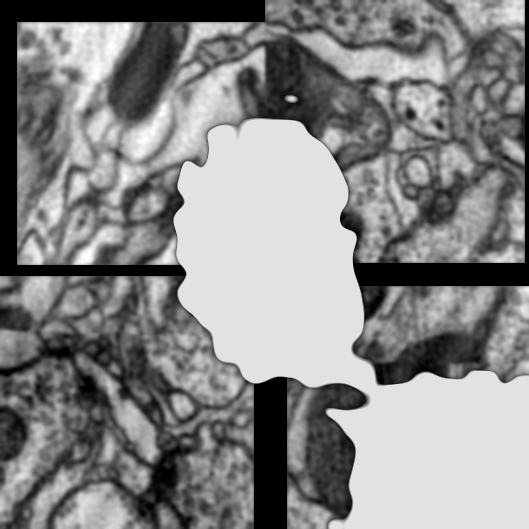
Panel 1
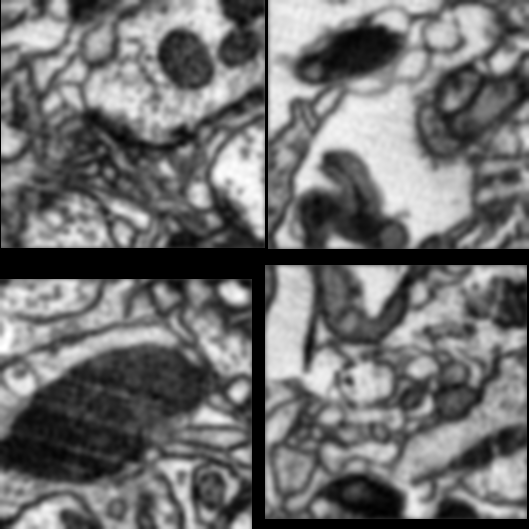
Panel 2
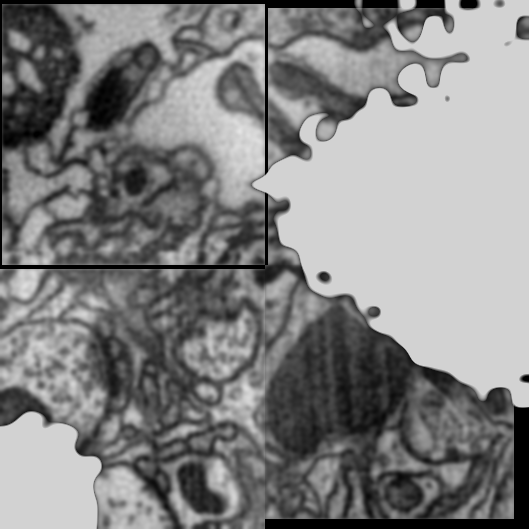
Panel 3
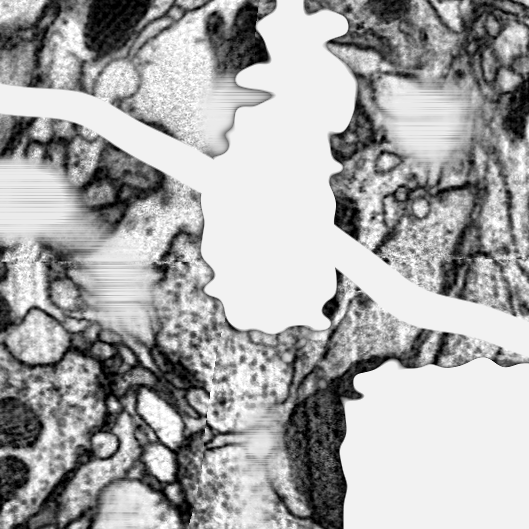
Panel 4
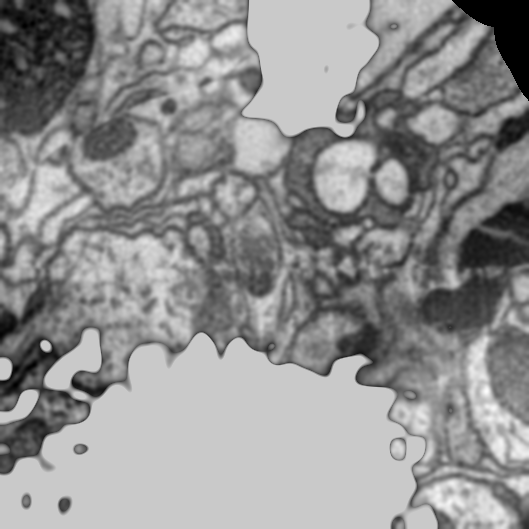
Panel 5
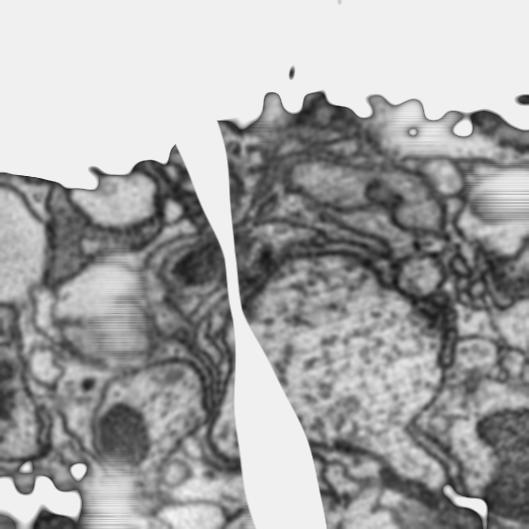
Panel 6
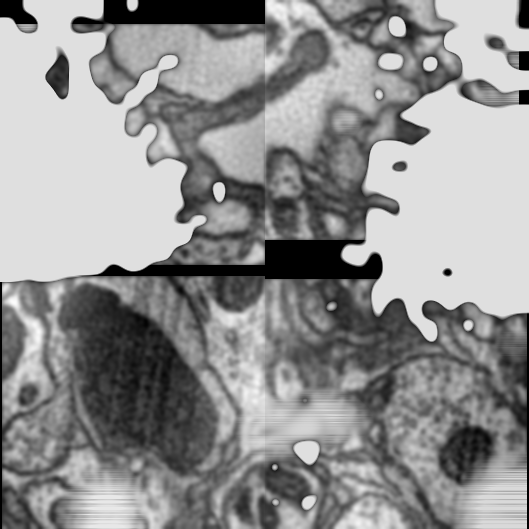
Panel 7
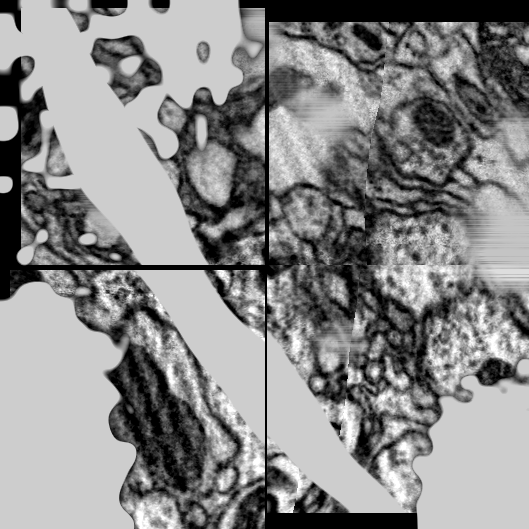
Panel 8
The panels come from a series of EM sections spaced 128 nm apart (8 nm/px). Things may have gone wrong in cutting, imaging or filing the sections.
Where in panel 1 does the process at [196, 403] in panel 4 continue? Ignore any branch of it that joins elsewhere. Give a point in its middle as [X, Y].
[183, 409]

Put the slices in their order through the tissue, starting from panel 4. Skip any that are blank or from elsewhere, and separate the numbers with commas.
4, 1, 2, 3, 7, 8, 5, 6

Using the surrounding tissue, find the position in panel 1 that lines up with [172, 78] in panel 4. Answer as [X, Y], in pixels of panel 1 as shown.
[201, 129]

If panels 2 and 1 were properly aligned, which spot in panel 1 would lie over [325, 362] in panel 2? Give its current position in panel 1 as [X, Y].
[418, 102]

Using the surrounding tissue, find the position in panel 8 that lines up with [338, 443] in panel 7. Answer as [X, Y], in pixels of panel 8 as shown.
[381, 373]

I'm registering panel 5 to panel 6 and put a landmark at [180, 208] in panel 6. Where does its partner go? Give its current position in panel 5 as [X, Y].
[319, 226]

